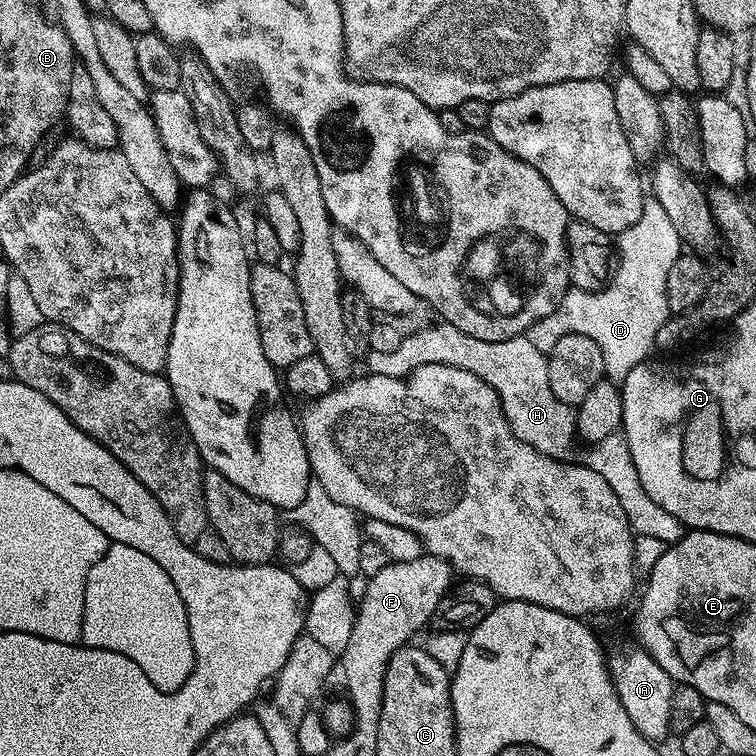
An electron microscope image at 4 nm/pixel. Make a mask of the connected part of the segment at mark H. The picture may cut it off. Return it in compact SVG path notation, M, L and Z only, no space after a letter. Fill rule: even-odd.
M443 322L435 323L429 328L420 328L417 332L410 333L409 336L407 333L401 339L398 350L394 350L394 354L378 354L369 351L366 357L367 371L377 376L405 377L412 369L427 364L449 364L450 366L458 366L462 370L470 370L470 374L478 374L498 394L508 424L518 439L534 445L539 452L547 456L567 457L568 447L571 446L572 440L577 439L576 413L573 405L563 404L558 402L558 398L554 398L554 390L550 390L550 374L548 373L546 353L537 350L528 341L527 335L515 336L506 342L481 342L479 338L470 338L470 334L462 334L462 330L458 330L454 326Z

